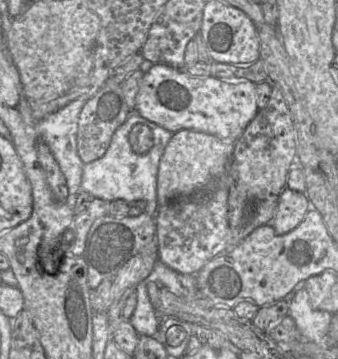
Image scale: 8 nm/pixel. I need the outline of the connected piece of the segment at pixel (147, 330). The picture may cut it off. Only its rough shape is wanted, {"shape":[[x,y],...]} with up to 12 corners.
{"shape":[[147,280],[137,285],[130,322],[140,336],[154,337],[159,316],[150,302]]}

